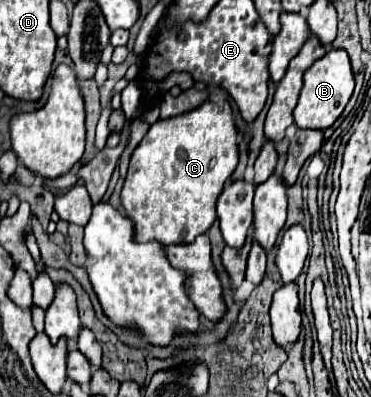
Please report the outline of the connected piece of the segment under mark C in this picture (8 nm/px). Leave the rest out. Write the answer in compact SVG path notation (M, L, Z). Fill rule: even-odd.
M211 101L201 107L171 119L159 119L153 123L133 151L129 161L129 173L121 191L121 203L129 219L135 223L135 239L137 243L159 241L163 245L173 243L193 243L197 235L205 233L215 223L215 201L221 195L225 181L237 167L239 151L237 151L237 129L231 117L231 105L215 105Z

